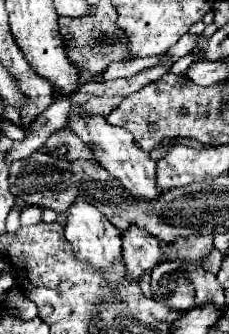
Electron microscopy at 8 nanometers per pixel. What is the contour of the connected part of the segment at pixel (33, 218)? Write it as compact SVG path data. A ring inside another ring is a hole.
M31 205L31 207L21 211L21 225L33 225L37 221L41 221L41 209L39 207Z

